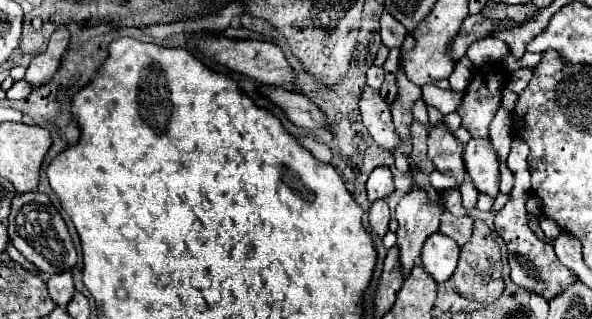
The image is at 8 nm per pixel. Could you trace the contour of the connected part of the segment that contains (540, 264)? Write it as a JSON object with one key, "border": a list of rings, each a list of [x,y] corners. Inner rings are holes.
{"border":[[[515,136],[511,142],[509,158],[507,158],[507,166],[515,174],[515,186],[509,194],[509,202],[495,214],[493,226],[495,226],[495,232],[503,238],[505,246],[507,246],[511,280],[521,288],[525,288],[529,292],[537,292],[545,300],[551,300],[553,296],[557,296],[557,292],[561,292],[561,288],[569,286],[575,280],[575,274],[559,262],[559,258],[553,252],[553,246],[547,246],[543,240],[539,240],[527,224],[527,218],[525,218],[525,202],[529,198],[527,156],[529,156],[529,146],[519,136]]]}

